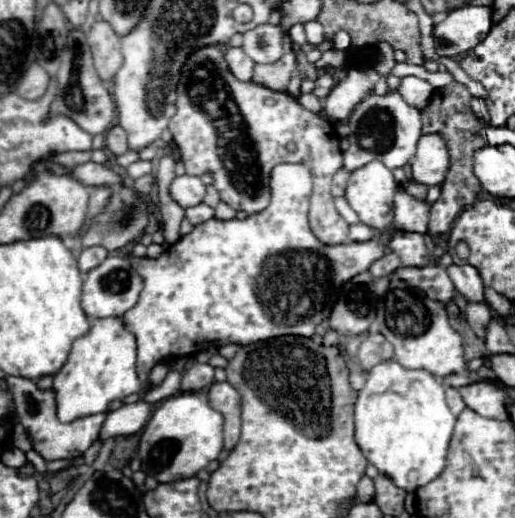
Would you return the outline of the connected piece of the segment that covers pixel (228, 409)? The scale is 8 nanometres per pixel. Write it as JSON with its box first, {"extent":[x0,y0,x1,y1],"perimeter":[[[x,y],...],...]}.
{"extent":[207,383,241,451],"perimeter":[[[213,383],[207,391],[209,405],[215,411],[221,411],[223,423],[223,449],[231,451],[239,441],[241,429],[241,397],[229,383]]]}

